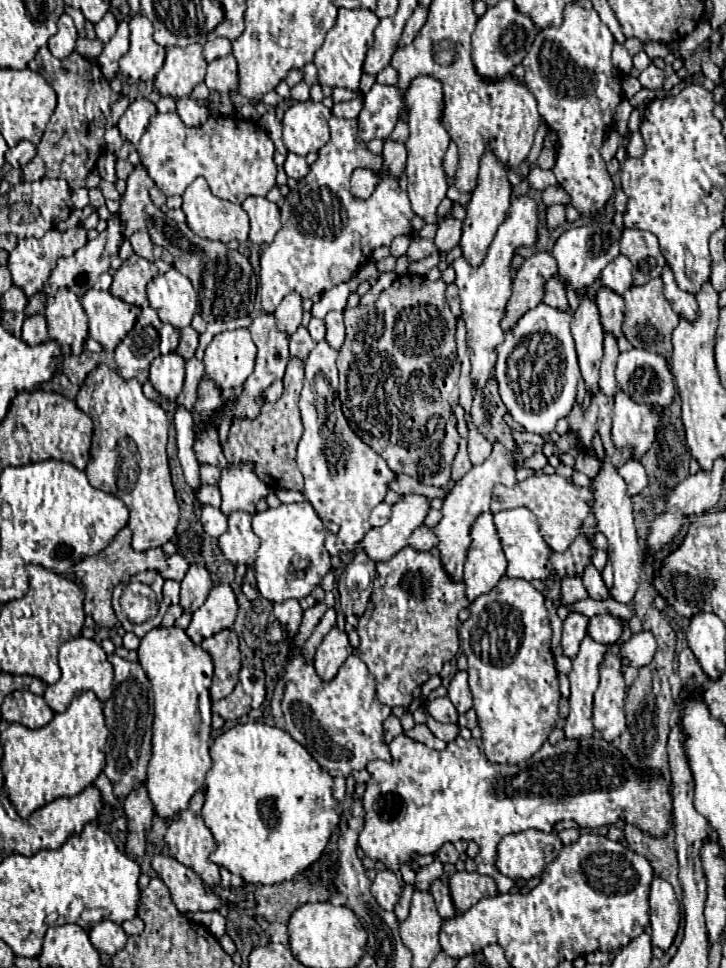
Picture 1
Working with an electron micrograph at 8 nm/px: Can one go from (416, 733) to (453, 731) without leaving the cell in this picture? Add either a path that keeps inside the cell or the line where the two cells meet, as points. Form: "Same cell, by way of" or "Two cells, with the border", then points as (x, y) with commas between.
Two cells, with the border (426, 724), (439, 740), (447, 743)

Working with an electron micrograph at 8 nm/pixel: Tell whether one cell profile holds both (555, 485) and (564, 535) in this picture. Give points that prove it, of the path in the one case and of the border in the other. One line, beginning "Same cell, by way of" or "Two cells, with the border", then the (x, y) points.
Same cell, by way of (557, 511)

